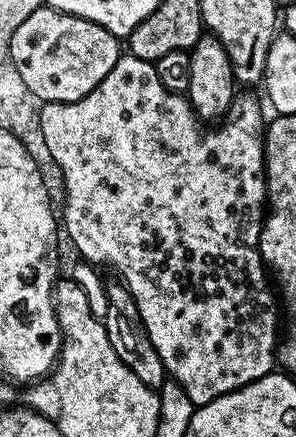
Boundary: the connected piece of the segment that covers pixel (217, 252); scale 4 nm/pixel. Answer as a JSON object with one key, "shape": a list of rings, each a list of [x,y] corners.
{"shape":[[[122,55],[112,67],[112,71],[108,71],[106,78],[87,97],[81,97],[79,101],[45,102],[40,111],[40,127],[44,131],[44,140],[48,142],[48,151],[52,151],[52,159],[56,159],[64,175],[66,211],[63,214],[61,212],[60,217],[64,222],[65,236],[74,245],[74,253],[82,256],[79,258],[83,262],[95,267],[107,265],[119,273],[115,274],[136,299],[136,307],[140,307],[140,319],[144,319],[148,339],[152,339],[152,347],[156,347],[156,355],[160,355],[169,380],[180,383],[180,387],[188,391],[188,399],[192,399],[192,403],[197,407],[207,405],[220,395],[236,391],[264,375],[275,372],[276,346],[280,340],[279,306],[272,289],[270,294],[270,289],[266,286],[268,273],[264,268],[262,252],[258,249],[268,198],[264,120],[262,121],[262,109],[258,106],[257,99],[239,96],[231,103],[230,110],[221,123],[204,127],[203,122],[194,114],[189,100],[181,93],[168,91],[168,87],[160,83],[160,75],[156,75],[154,62]]]}

